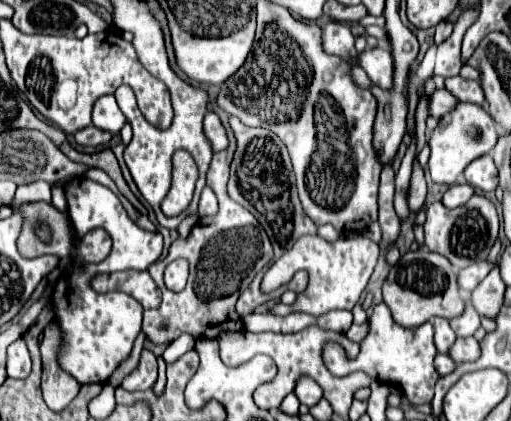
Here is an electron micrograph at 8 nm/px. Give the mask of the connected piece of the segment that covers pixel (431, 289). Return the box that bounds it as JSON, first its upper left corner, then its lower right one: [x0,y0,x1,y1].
[382,248,464,328]

